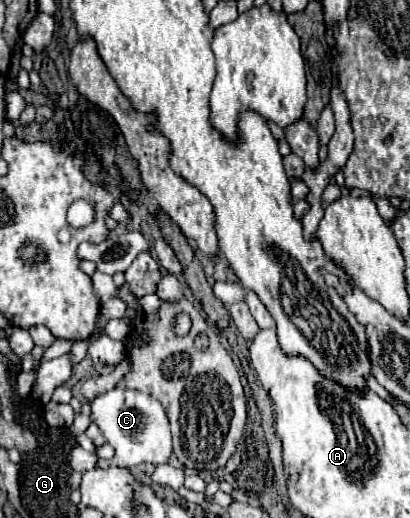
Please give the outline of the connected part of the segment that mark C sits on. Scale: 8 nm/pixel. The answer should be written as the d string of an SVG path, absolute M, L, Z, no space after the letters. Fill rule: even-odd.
M120 387L106 391L92 401L92 421L100 427L106 441L116 449L114 463L118 465L126 465L130 469L140 463L162 465L168 463L168 457L172 455L172 437L166 411L150 395Z

